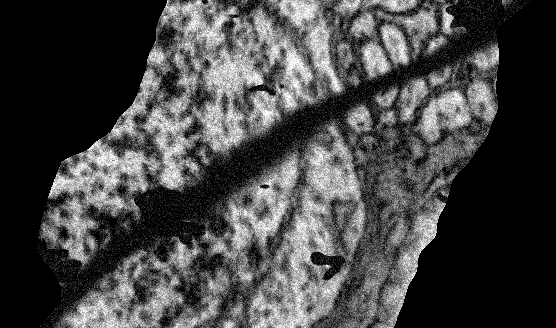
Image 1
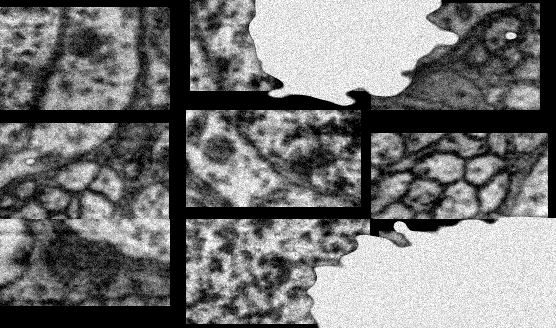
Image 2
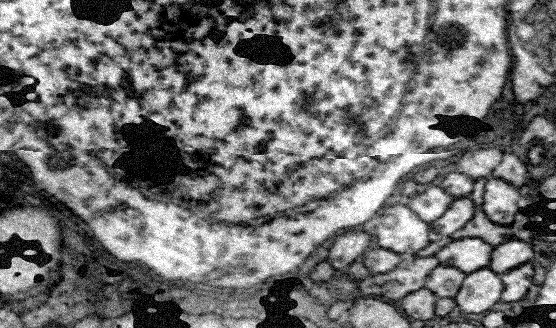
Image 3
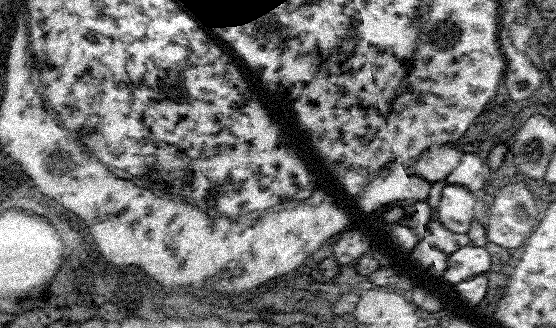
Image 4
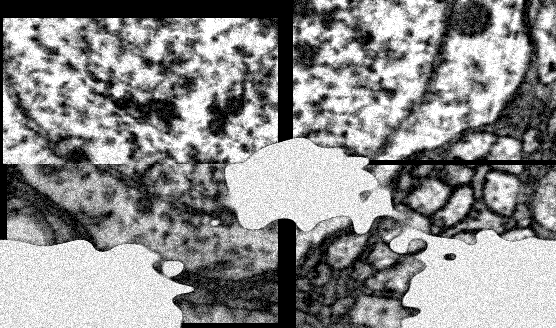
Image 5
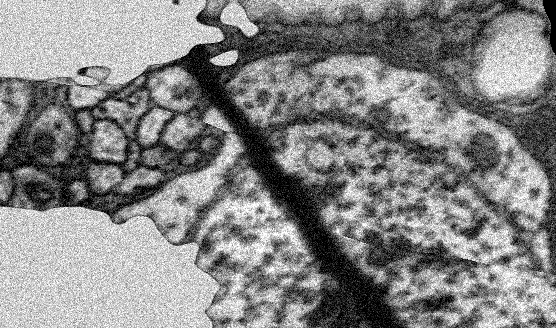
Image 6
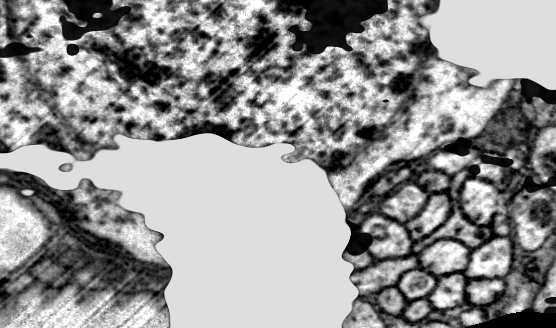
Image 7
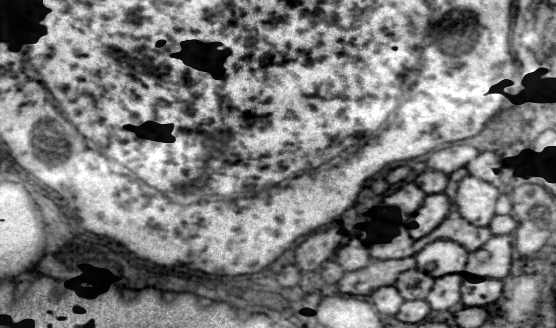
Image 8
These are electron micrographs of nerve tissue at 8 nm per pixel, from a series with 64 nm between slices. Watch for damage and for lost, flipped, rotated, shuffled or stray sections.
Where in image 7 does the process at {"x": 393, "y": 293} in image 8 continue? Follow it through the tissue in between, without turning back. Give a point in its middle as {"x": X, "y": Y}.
{"x": 391, "y": 301}

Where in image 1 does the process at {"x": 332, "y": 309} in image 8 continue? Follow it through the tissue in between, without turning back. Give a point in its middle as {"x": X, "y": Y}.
{"x": 450, "y": 110}

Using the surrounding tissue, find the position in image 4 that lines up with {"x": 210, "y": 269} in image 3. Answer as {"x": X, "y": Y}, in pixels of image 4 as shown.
{"x": 208, "y": 275}

